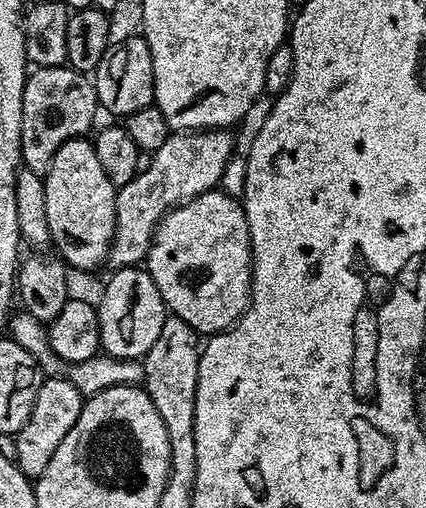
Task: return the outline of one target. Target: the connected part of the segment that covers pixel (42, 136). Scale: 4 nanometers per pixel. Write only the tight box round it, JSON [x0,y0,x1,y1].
[22,66,99,177]

